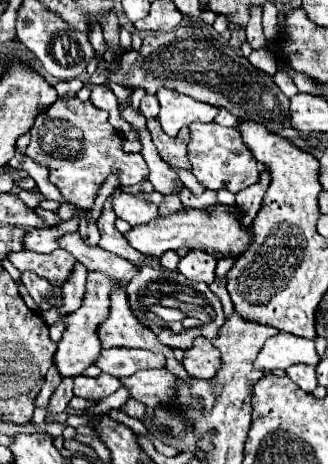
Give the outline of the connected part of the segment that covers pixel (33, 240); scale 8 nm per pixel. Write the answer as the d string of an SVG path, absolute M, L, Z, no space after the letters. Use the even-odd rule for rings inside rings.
M77 207L77 213L69 221L61 221L53 227L45 227L45 229L27 231L27 239L23 239L25 249L35 251L35 253L51 253L51 251L59 249L59 239L67 233L75 233L79 229L79 223L87 217L87 213L89 211Z

